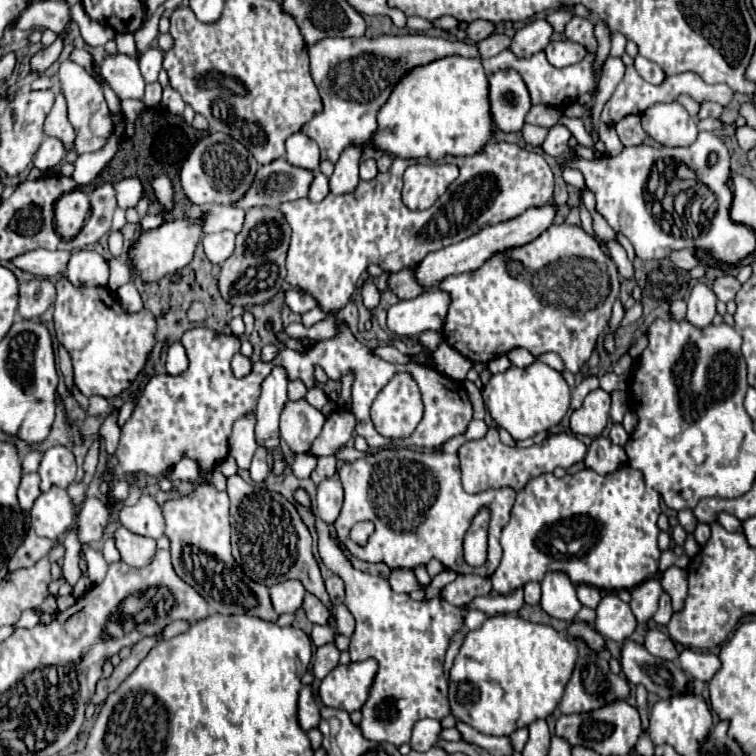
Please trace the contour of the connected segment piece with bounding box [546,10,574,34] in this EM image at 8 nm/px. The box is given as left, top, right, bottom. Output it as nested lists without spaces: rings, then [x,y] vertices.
[[[556,10],[556,12],[550,12],[550,14],[546,16],[546,22],[554,28],[554,32],[562,34],[562,32],[564,32],[566,22],[568,22],[572,16],[574,16],[572,12],[566,12],[566,10]]]

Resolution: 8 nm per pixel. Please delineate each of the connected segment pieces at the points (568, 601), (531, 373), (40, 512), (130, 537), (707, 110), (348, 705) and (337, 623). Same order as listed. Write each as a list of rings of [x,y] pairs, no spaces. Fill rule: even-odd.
[[[546,572],[540,606],[548,616],[558,620],[574,620],[582,608],[576,598],[576,588],[564,572]]]
[[[534,362],[528,368],[510,366],[504,374],[492,376],[492,380],[482,388],[482,398],[494,422],[508,430],[514,440],[526,440],[556,426],[570,408],[570,388],[566,380],[560,372],[542,362]]]
[[[50,488],[40,494],[30,510],[30,524],[38,536],[58,538],[74,522],[72,500],[62,488]]]
[[[120,526],[114,532],[114,542],[116,542],[116,548],[118,548],[122,560],[130,566],[148,564],[150,556],[154,556],[154,552],[156,552],[156,542],[154,540],[138,536],[124,526]]]
[[[704,102],[704,104],[700,104],[700,112],[698,112],[696,120],[702,120],[702,118],[718,118],[720,112],[722,112],[722,106],[720,104]]]
[[[374,658],[366,662],[350,662],[348,666],[338,664],[318,688],[320,702],[346,712],[360,710],[370,692],[376,668],[378,664]]]
[[[344,604],[334,608],[334,630],[336,634],[344,634],[344,636],[350,636],[354,632],[354,618],[350,616]]]

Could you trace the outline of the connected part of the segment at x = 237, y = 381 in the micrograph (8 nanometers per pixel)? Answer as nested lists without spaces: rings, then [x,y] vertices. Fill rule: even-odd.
[[[192,328],[182,336],[182,344],[188,352],[190,366],[180,376],[154,376],[144,388],[144,394],[134,408],[130,420],[122,426],[120,446],[116,450],[118,456],[118,470],[112,474],[112,482],[102,482],[102,492],[110,490],[112,484],[116,484],[122,478],[130,478],[136,472],[158,476],[168,474],[168,470],[186,454],[188,458],[196,460],[202,468],[212,470],[216,462],[220,462],[228,454],[228,436],[232,430],[232,424],[236,418],[252,412],[256,408],[256,400],[260,394],[260,384],[266,378],[266,372],[270,366],[266,364],[260,372],[260,378],[236,378],[230,370],[230,360],[234,352],[238,352],[240,342],[232,334],[220,334],[210,328]]]

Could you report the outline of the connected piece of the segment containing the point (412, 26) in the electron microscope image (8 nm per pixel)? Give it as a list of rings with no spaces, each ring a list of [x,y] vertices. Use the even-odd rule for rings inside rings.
[[[412,16],[412,17],[408,17],[407,27],[412,31],[420,32],[420,31],[429,30],[434,26],[432,22],[428,20],[422,19],[420,17]]]

